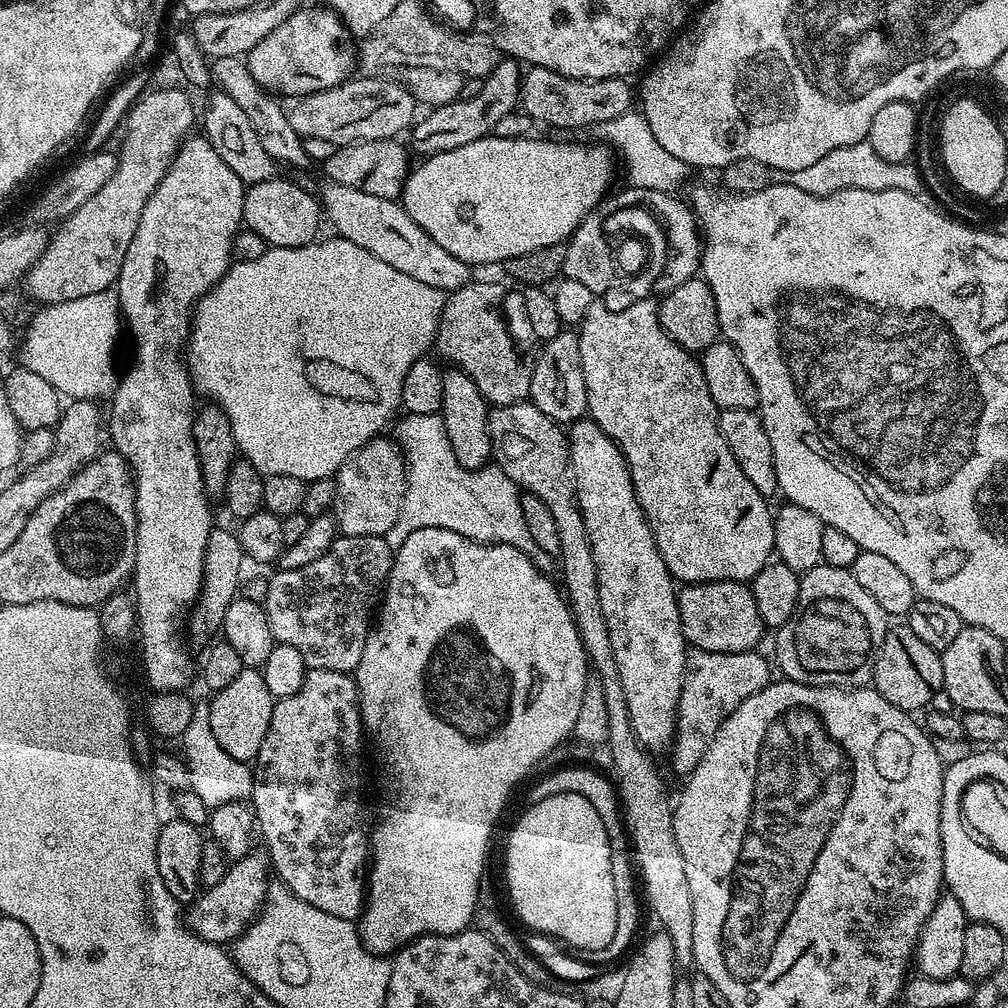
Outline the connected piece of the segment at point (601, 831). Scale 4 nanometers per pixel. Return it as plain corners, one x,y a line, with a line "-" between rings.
559,792
553,796
547,796
542,802
528,804
525,812
521,814
520,821
512,828
512,833
508,836
508,853
504,856
504,872
508,875
508,896
512,899
512,904
516,907
516,912
520,915
520,920
524,924
529,924
533,933
543,933
545,936
555,938
557,941
565,940
568,944
573,944
576,948
585,948
588,954
594,954
606,946
610,946
610,938
614,938
616,929
616,895
614,894
614,878
612,869
614,861
612,859
612,847
608,841
608,831
594,806
586,798
582,798
573,792

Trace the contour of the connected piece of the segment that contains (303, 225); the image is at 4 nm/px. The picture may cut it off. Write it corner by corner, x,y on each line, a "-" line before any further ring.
277,178
247,185
244,194
243,227
258,234
265,245
274,248
301,248
317,239
316,231
322,222
321,201
295,184
292,178

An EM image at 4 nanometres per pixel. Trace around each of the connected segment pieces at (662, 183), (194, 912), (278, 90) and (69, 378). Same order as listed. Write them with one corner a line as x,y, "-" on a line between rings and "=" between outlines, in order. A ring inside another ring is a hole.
631,110
624,115
608,120
597,126
599,139
610,145
615,151
621,150
626,168
627,183
630,186
648,188
652,190
674,192
689,175
692,169
688,164
667,153
664,146
659,145
658,138
650,128
644,114
638,110
=
252,850
229,867
228,873
214,886
204,888
186,908
186,923
202,939
221,946
231,945
256,919
270,887
270,864
=
322,6
303,8
292,12
290,18
266,34
245,57
251,81
264,91
299,98
343,84
349,77
350,72
343,63
342,46
348,39
343,20
=
109,290
98,294
86,294
86,298
74,298
70,302
58,302
41,307
28,324
24,336
24,349
20,352
19,363
34,370
34,374
46,378
50,386
61,397
75,400
95,401
98,396
107,397
118,383
118,372
112,369
112,351
116,348
116,339
122,332
120,301
115,291

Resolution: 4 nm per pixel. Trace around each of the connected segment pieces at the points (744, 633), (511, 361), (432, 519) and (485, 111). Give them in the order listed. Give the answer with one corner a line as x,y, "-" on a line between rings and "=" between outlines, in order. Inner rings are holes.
716,580
714,583
683,585
677,593
680,628
685,641
695,648
714,653
751,652
766,634
757,600
743,581
=
488,280
469,282
456,291
449,291
444,301
444,309
436,327
434,352
437,352
454,368
461,368
478,386
485,401
492,406
518,404
529,399
532,391
532,370
520,361
516,353
516,344
508,333
508,324
504,321
504,312
500,307
504,304
504,288
500,284
491,284
=
409,412
401,415
395,424
394,439
406,461
406,483
398,518
384,535
384,540
392,549
401,548
414,530
445,528
480,544
513,544
532,559
537,568
548,570
551,564
553,567
553,557
539,548
534,538
530,538
530,530
526,530
520,501
521,489
501,468
463,468
450,446
444,419
438,414
=
502,58
494,66
489,76
483,79
482,91
473,100
442,104
431,109
429,116
421,115
411,129
410,137
416,148
424,152
425,157
434,156
438,152
449,152
458,146
466,146
470,142
478,142
484,136
493,135
496,128
512,111
520,108
520,85
522,68
511,58

